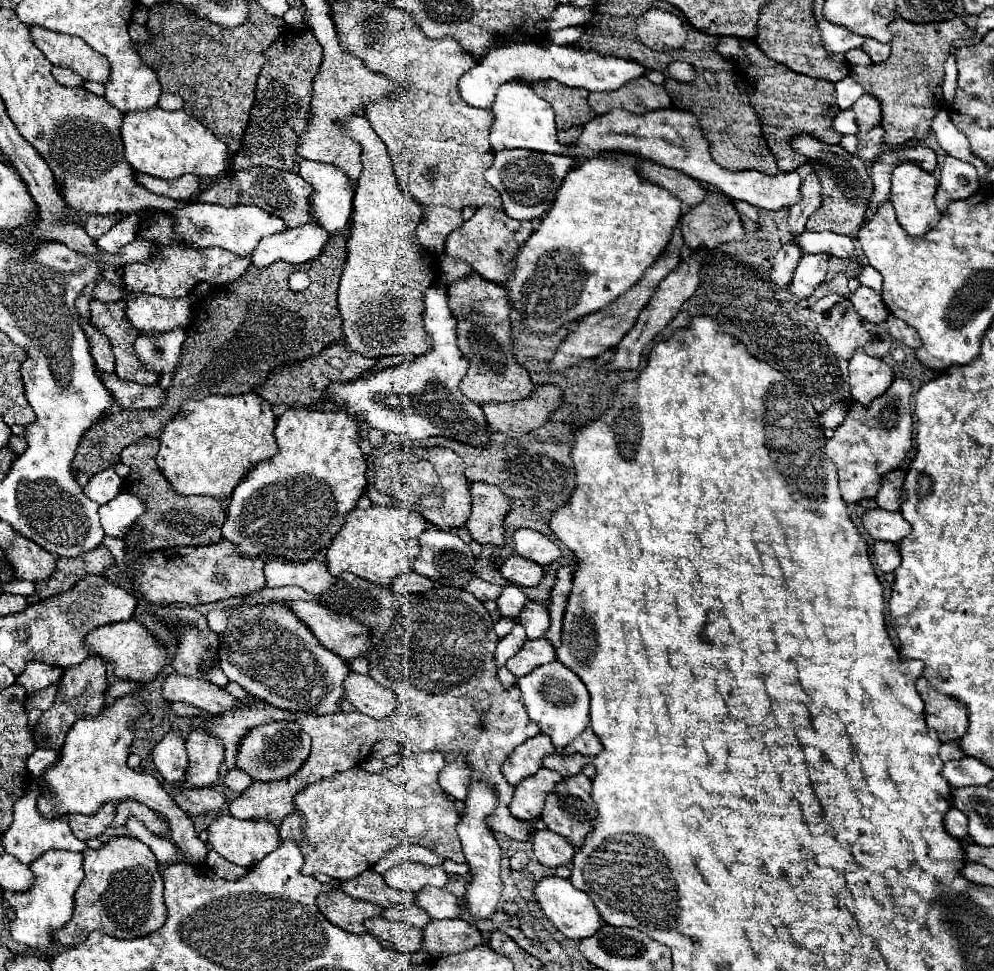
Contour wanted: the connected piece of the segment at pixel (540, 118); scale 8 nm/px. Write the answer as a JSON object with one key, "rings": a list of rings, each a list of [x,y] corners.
{"rings":[[[510,80],[496,90],[496,100],[490,106],[494,114],[494,124],[490,126],[490,146],[494,152],[500,150],[538,150],[538,152],[566,152],[566,146],[560,146],[557,140],[557,127],[552,106],[540,98],[528,84],[522,80]]]}

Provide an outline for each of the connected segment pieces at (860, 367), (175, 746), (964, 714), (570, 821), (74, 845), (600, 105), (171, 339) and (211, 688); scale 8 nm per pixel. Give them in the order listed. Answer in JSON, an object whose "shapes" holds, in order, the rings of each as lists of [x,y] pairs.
{"shapes":[[[[858,348],[850,358],[850,394],[864,406],[882,396],[890,388],[894,378],[896,376],[890,364],[882,358],[868,356],[864,348]]],[[[172,730],[170,734],[164,736],[160,744],[156,744],[152,760],[156,770],[168,784],[178,784],[186,780],[188,756],[186,756],[184,740],[178,730]]],[[[920,676],[916,680],[916,690],[926,704],[926,724],[936,730],[942,742],[960,740],[968,730],[968,708],[952,696],[940,694],[930,682]]],[[[580,772],[576,776],[564,778],[556,786],[556,792],[552,792],[546,798],[546,806],[544,806],[544,812],[542,812],[542,820],[544,820],[546,828],[564,836],[566,840],[570,840],[570,844],[574,848],[580,848],[584,844],[584,838],[594,828],[594,820],[598,816],[596,814],[596,804],[592,802],[590,792],[592,792],[592,780],[586,774]]],[[[30,784],[30,788],[24,792],[24,796],[14,804],[14,822],[8,828],[6,834],[2,834],[2,846],[8,854],[16,856],[22,864],[30,864],[34,862],[42,852],[52,850],[52,848],[60,848],[60,850],[72,850],[72,852],[84,852],[86,844],[82,840],[76,840],[76,836],[70,832],[68,824],[64,818],[56,818],[56,820],[46,820],[38,808],[36,808],[36,794],[38,788],[36,784]]],[[[636,78],[612,92],[594,92],[588,96],[588,104],[600,116],[608,110],[622,108],[634,114],[660,110],[672,106],[664,86],[652,84],[648,78]]],[[[182,328],[154,336],[150,340],[144,340],[144,336],[140,334],[134,342],[134,350],[138,354],[138,360],[144,364],[144,368],[148,372],[162,376],[158,382],[162,388],[170,388],[172,384],[172,376],[166,374],[176,372],[182,356],[182,342],[184,342]]],[[[176,672],[166,678],[162,694],[168,702],[186,702],[206,710],[212,716],[224,716],[226,712],[240,708],[240,702],[224,688],[218,688],[206,680],[180,676]]]]}

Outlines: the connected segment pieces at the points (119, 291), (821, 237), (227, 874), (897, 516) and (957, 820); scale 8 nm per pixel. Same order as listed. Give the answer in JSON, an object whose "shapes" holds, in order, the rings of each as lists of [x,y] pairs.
{"shapes":[[[[98,280],[92,294],[94,294],[94,298],[98,298],[102,302],[116,302],[116,300],[124,298],[124,288],[122,286],[114,286],[108,280]]],[[[804,230],[800,236],[794,236],[804,254],[826,252],[836,258],[850,258],[854,254],[854,244],[850,236],[839,235],[830,231],[810,232]]],[[[214,850],[208,852],[208,858],[206,858],[206,864],[224,880],[238,880],[248,868],[242,868],[242,866],[236,866],[236,864],[230,864],[228,860],[224,860],[222,856],[218,856]]],[[[882,508],[868,510],[862,522],[874,540],[884,540],[884,542],[894,542],[894,544],[906,538],[912,530],[912,526],[902,518],[900,512],[888,512]]],[[[950,808],[950,812],[946,814],[946,830],[958,838],[958,840],[964,840],[966,838],[966,814],[960,812],[958,808]]]]}

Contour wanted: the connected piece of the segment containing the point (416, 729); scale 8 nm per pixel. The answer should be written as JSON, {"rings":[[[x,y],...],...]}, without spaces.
{"rings":[[[272,560],[264,566],[266,574],[266,586],[278,588],[278,586],[300,586],[306,592],[320,598],[320,602],[328,608],[334,608],[342,614],[350,614],[358,622],[366,624],[372,634],[372,650],[368,654],[370,662],[370,676],[380,682],[382,686],[392,690],[398,696],[398,712],[394,716],[388,716],[384,720],[374,720],[370,716],[362,716],[358,712],[338,712],[332,716],[310,716],[310,718],[298,718],[298,724],[312,736],[312,752],[302,766],[300,772],[292,774],[286,780],[280,782],[252,782],[250,788],[246,788],[244,794],[240,794],[230,804],[230,814],[242,820],[268,820],[268,822],[282,822],[286,816],[290,816],[294,806],[294,796],[304,790],[306,786],[332,778],[334,774],[348,770],[356,766],[366,754],[370,754],[372,746],[384,738],[394,740],[402,745],[400,754],[402,758],[410,754],[442,754],[446,758],[446,766],[440,771],[439,782],[444,792],[450,794],[456,800],[466,800],[470,792],[470,784],[474,780],[480,780],[484,784],[490,784],[494,788],[494,794],[498,796],[498,804],[492,816],[486,818],[486,824],[490,830],[506,834],[512,840],[524,842],[530,836],[530,828],[526,822],[514,818],[508,810],[508,804],[512,800],[514,788],[504,780],[500,766],[502,760],[524,740],[538,734],[538,726],[530,722],[526,716],[522,696],[518,688],[504,690],[496,676],[496,664],[494,653],[499,638],[493,629],[493,621],[488,610],[482,606],[480,600],[474,598],[474,594],[450,588],[450,586],[434,586],[430,592],[422,594],[396,594],[390,588],[360,580],[354,574],[342,574],[332,576],[324,562],[308,560],[298,564],[284,564],[278,560]]]}

